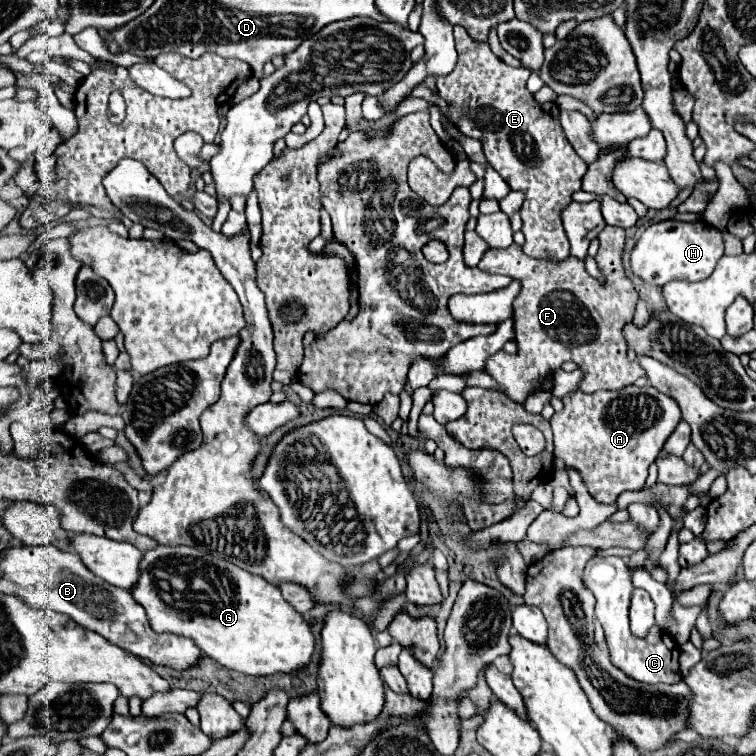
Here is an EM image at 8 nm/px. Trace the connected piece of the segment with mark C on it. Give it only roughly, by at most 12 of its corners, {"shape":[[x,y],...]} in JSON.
{"shape":[[596,556],[584,582],[596,596],[610,662],[642,684],[676,684],[680,648],[662,628],[632,636],[630,572]]}

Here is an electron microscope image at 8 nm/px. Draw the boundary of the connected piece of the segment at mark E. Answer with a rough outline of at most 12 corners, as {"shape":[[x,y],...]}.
{"shape":[[454,28],[436,82],[464,136],[522,190],[532,258],[562,262],[560,212],[586,162],[558,114],[488,44]]}

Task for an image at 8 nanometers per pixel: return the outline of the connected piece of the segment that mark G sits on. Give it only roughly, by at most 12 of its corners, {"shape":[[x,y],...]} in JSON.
{"shape":[[196,548],[144,552],[154,632],[248,676],[316,640],[278,586]]}

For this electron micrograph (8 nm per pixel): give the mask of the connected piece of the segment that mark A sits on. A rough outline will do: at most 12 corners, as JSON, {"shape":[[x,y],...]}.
{"shape":[[652,386],[580,390],[554,456],[612,504],[644,486],[680,422]]}

